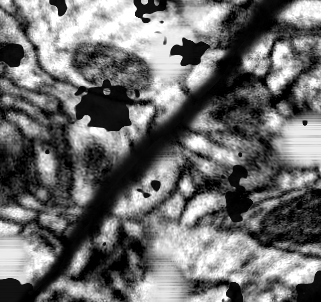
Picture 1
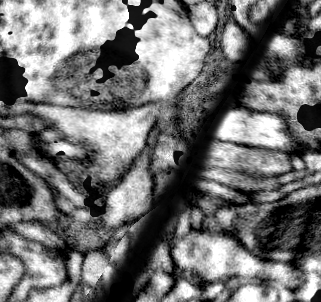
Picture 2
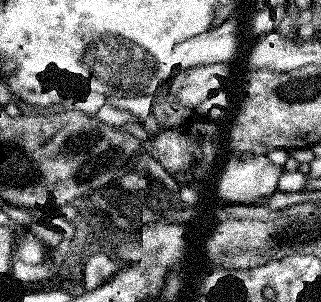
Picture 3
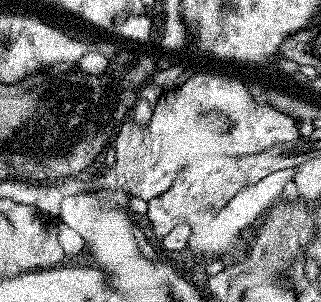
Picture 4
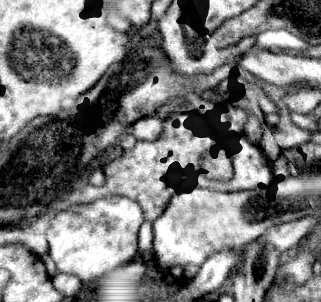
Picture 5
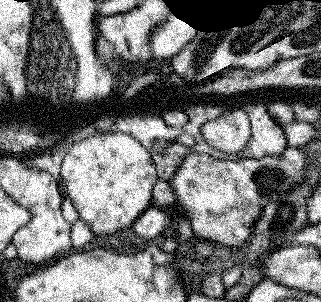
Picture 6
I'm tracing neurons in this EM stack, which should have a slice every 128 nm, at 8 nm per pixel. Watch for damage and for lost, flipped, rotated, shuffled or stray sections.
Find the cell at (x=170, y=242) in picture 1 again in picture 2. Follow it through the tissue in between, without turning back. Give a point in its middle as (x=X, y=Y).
(x=215, y=259)

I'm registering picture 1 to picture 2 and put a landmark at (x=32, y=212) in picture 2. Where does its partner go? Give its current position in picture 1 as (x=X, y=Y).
(x=32, y=209)

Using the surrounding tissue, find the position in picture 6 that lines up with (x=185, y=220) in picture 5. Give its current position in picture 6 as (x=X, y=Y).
(x=197, y=183)

